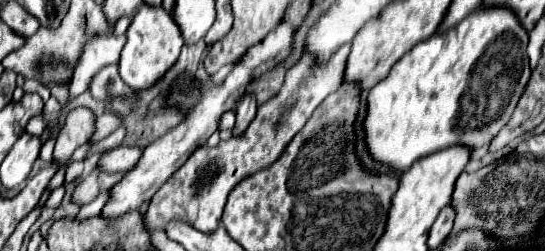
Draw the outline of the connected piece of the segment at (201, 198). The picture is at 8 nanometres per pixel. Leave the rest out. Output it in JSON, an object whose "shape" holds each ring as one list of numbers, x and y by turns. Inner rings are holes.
{"shape":[[349,45,341,47,331,63,318,64,311,55,303,56,297,65,287,71,281,91,257,107,257,115,245,133,233,135,227,141,219,141,215,147,201,145,191,153,183,167,179,167,153,195,153,201,149,203,149,209,143,217,145,227,165,227,169,221,185,221,199,231,213,231,213,227,221,223,223,207,231,189,241,183,241,179,277,161,287,143,307,123,315,107,341,87,347,55]]}

